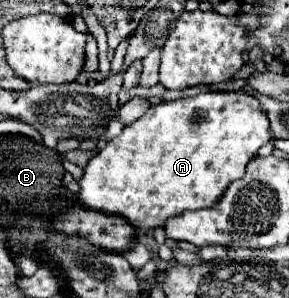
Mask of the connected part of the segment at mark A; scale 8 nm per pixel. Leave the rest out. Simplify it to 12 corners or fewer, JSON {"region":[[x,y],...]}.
{"region":[[257,97],[161,101],[85,167],[137,229],[215,205],[271,139]]}

